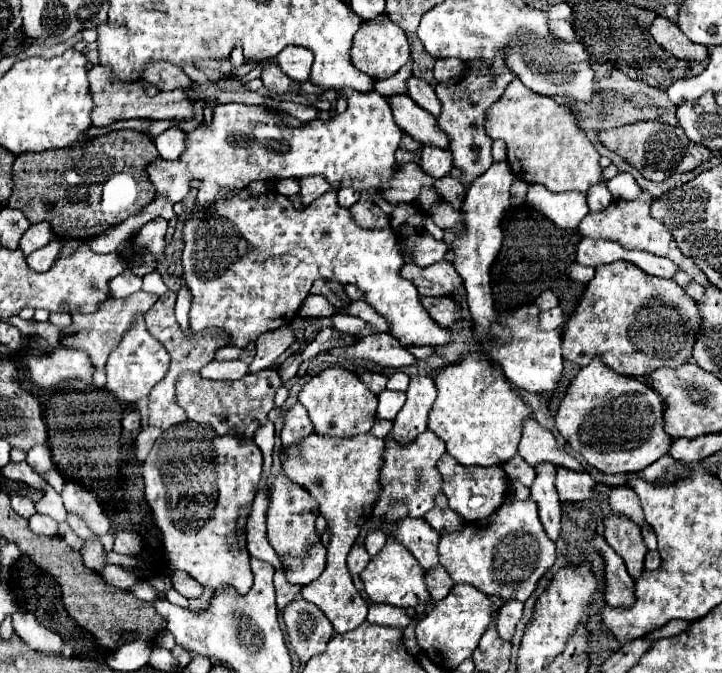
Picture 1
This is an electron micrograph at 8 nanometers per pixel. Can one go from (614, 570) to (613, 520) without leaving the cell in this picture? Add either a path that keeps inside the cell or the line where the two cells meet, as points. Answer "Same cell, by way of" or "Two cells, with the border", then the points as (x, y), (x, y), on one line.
Two cells, with the border (602, 532), (607, 544), (623, 558), (627, 572), (636, 581)

